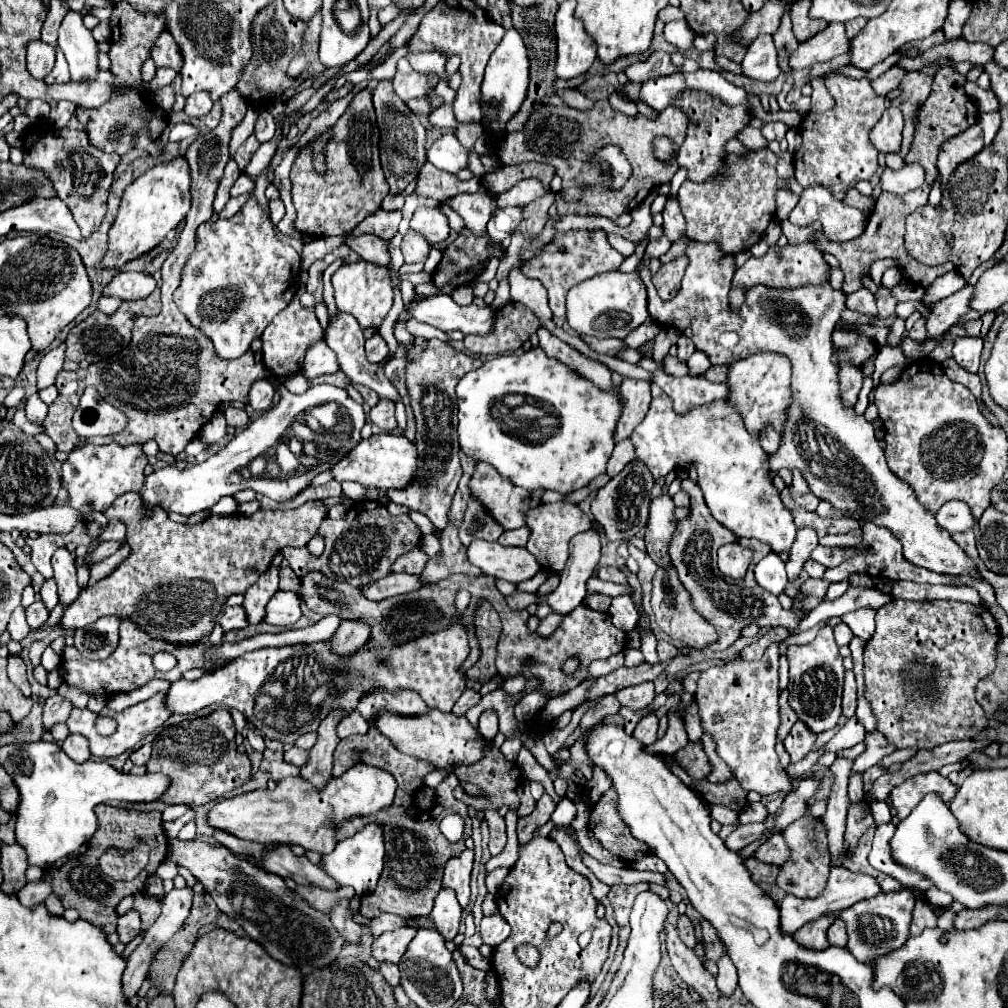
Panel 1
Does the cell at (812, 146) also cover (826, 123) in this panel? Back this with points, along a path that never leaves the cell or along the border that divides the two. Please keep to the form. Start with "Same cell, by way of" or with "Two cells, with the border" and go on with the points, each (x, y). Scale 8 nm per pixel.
Same cell, by way of (815, 132)

